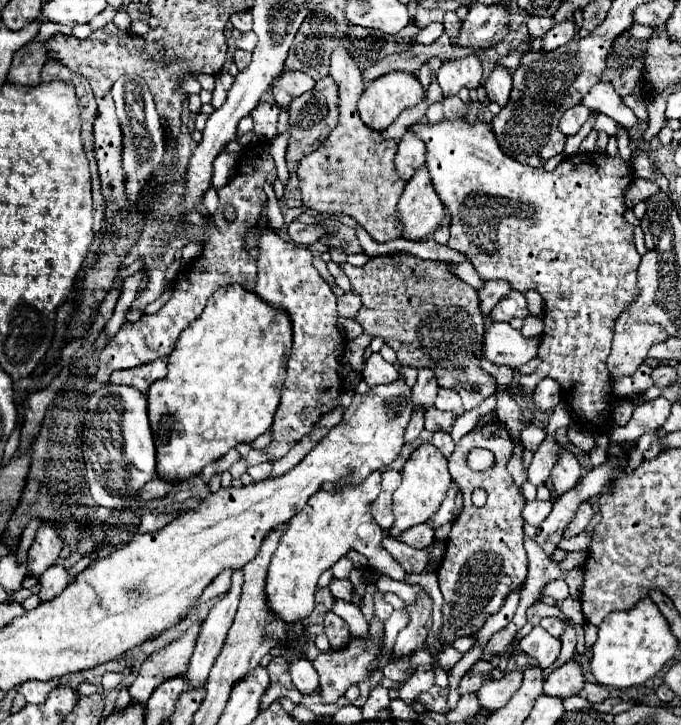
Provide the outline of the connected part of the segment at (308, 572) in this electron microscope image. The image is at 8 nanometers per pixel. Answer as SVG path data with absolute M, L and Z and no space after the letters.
M380 471L370 473L362 485L346 485L346 481L340 481L336 487L336 491L318 491L310 497L306 507L288 521L288 527L272 557L266 577L266 595L272 611L286 623L294 623L312 613L318 577L350 549L362 553L370 561L370 567L378 573L384 573L396 581L404 581L408 575L392 559L392 555L384 551L384 533L368 509L380 493Z

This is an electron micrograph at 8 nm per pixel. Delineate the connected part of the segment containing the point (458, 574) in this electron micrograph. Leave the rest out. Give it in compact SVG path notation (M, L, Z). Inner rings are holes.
M502 423L482 425L466 433L456 451L448 459L448 469L452 479L464 493L464 509L458 521L452 523L452 531L446 543L444 559L438 567L438 583L444 595L444 625L442 625L442 643L450 645L456 637L472 635L478 631L484 621L496 613L506 595L524 583L528 573L528 559L524 551L524 533L522 533L522 495L514 485L510 473L504 469L514 451L514 439ZM474 447L490 449L496 455L496 467L488 471L472 471L466 465L466 453ZM484 487L488 491L488 501L484 507L474 507L470 501L472 489Z

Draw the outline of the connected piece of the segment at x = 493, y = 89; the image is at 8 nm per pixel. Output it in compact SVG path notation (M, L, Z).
M498 65L490 77L484 81L484 89L486 89L486 95L490 99L494 99L500 107L506 105L506 101L510 99L510 89L512 89L512 75L508 73L506 67Z

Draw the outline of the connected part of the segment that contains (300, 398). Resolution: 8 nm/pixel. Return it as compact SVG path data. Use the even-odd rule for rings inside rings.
M262 207L258 229L258 281L254 293L268 301L270 305L278 305L288 311L294 329L294 345L288 359L288 377L282 387L282 399L278 411L274 415L274 439L266 447L266 453L272 461L280 459L288 453L288 449L298 443L306 433L312 431L314 421L318 421L324 413L338 407L340 393L328 393L338 387L338 367L340 357L344 355L344 335L336 329L336 295L330 285L320 277L320 273L312 265L312 253L306 247L296 247L290 241L284 241L266 219L268 207Z

